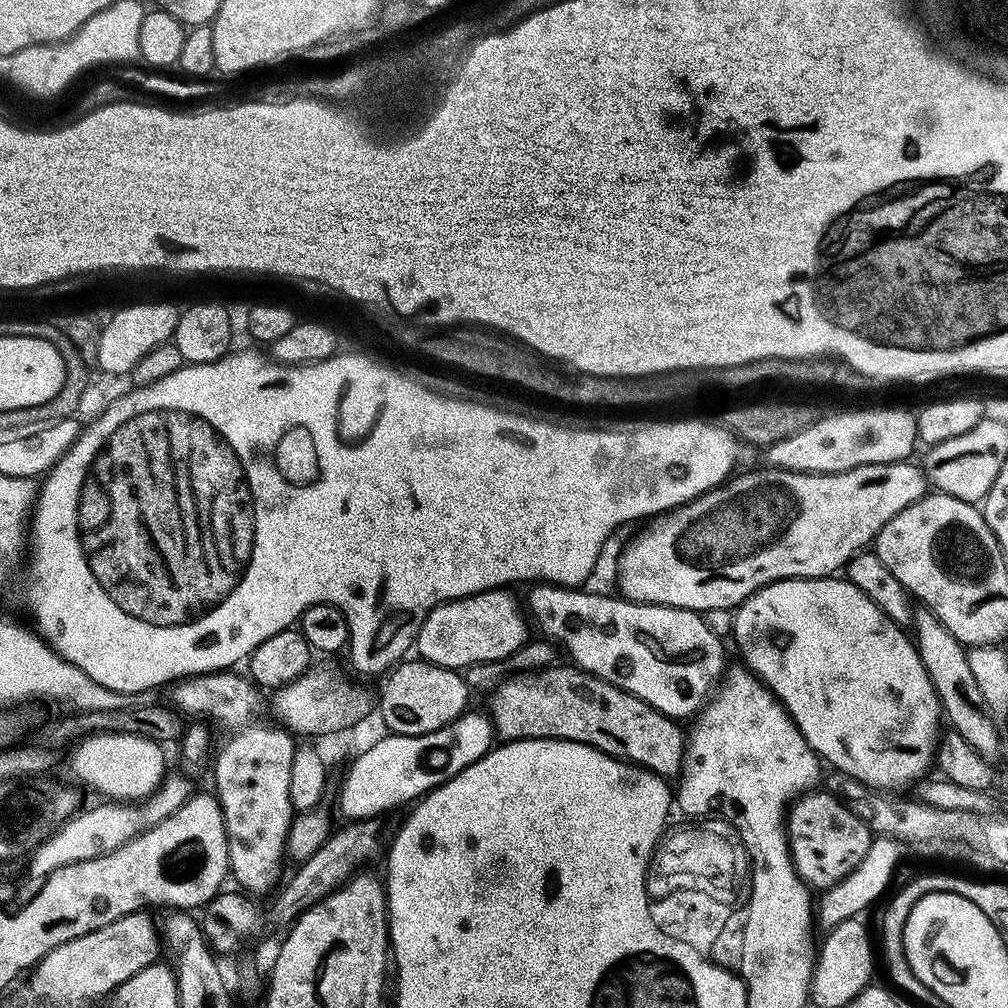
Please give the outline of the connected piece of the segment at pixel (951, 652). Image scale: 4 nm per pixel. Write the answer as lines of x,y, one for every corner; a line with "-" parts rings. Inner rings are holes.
923,606
917,609
916,636
914,632
916,653
920,655
922,666
928,672
936,697
940,700
943,719
948,719
947,727
962,734
962,738
980,755
993,757
993,752
1000,748
1000,738
992,729
982,692
970,671
965,645
960,644
958,638
946,630
946,626
942,626
940,619
930,609

